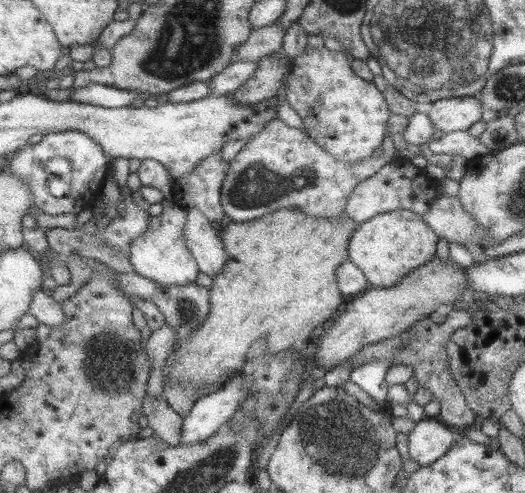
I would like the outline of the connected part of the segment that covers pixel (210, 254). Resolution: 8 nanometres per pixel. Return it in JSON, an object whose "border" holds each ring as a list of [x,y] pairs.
{"border":[[[188,209],[182,238],[200,273],[216,277],[224,267],[226,252],[221,234],[212,228],[206,217],[195,209]]]}

